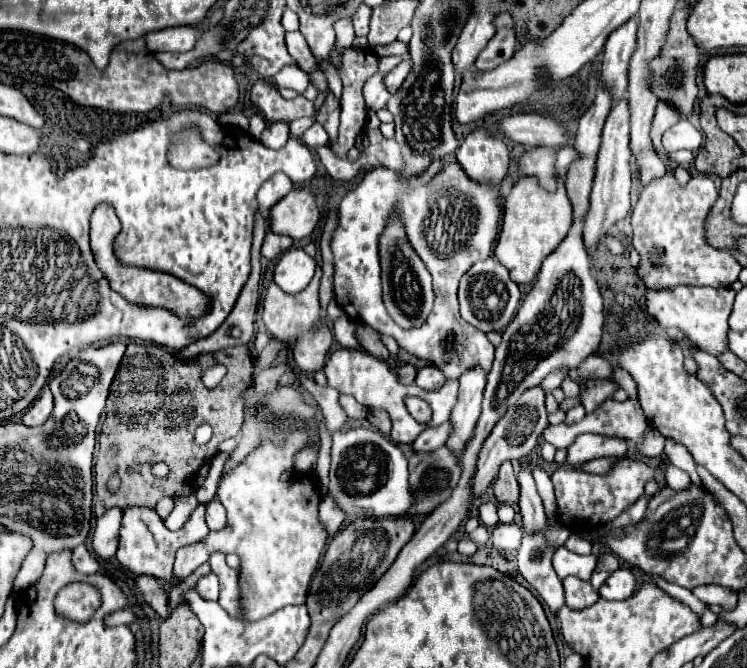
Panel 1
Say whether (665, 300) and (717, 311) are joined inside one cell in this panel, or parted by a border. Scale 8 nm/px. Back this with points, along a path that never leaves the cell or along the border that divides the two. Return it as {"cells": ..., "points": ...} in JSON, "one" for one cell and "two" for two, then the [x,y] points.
{"cells":"one","points":[[697,314]]}

